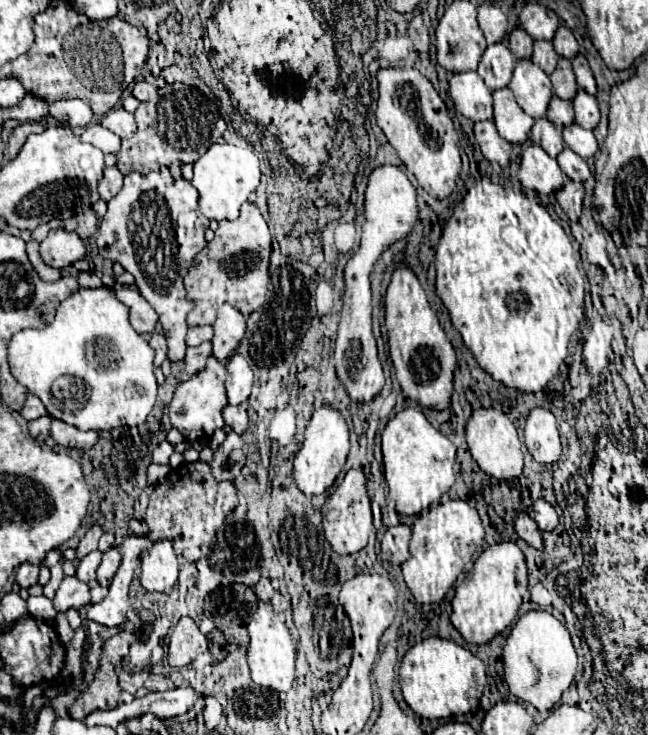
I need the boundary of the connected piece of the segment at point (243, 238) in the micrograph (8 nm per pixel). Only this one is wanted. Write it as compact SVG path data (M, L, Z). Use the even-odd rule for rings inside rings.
M245 203L235 221L219 221L215 237L197 253L193 267L185 275L185 293L193 301L193 311L187 315L187 325L213 325L219 305L231 303L245 317L267 303L270 284L269 264L271 233L255 203ZM249 253L249 261L245 259Z

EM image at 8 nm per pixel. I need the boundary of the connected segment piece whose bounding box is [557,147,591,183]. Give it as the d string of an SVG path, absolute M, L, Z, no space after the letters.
M569 147L563 149L563 153L557 157L557 161L559 161L561 171L565 171L565 175L569 179L573 179L573 181L581 181L583 183L591 175L587 161L581 159L577 153L573 153Z

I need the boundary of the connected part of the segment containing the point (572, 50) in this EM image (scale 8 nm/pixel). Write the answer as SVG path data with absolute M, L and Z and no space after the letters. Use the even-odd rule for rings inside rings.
M563 25L557 29L557 35L555 35L555 39L553 39L553 47L555 47L555 51L557 51L561 57L565 57L565 59L573 59L573 55L579 53L579 43L577 43L577 39L575 39L573 33L571 33L567 27L563 27Z

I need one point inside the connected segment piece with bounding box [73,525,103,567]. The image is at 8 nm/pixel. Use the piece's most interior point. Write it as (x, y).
(89, 543)

